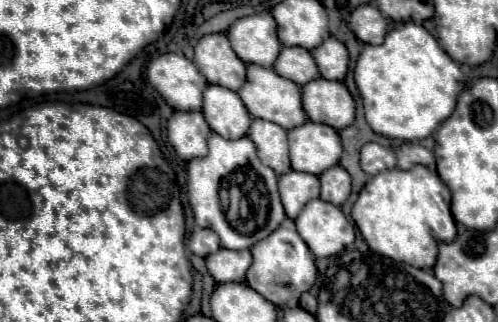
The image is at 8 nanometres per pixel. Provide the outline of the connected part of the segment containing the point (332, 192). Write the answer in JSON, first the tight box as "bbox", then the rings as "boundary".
{"bbox":[319,167,351,205],"boundary":[[[331,167],[329,171],[319,175],[321,179],[321,199],[333,203],[333,205],[343,205],[351,193],[351,177],[343,167]]]}

